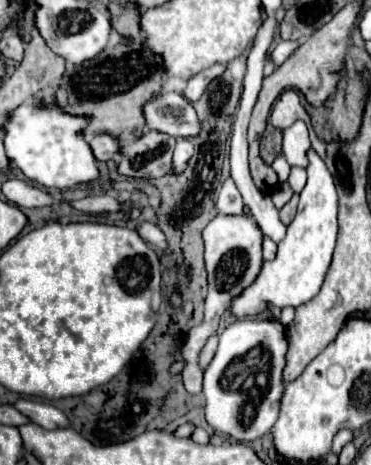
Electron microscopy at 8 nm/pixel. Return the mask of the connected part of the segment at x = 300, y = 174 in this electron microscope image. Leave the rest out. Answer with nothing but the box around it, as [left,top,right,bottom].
[287,166,307,194]

